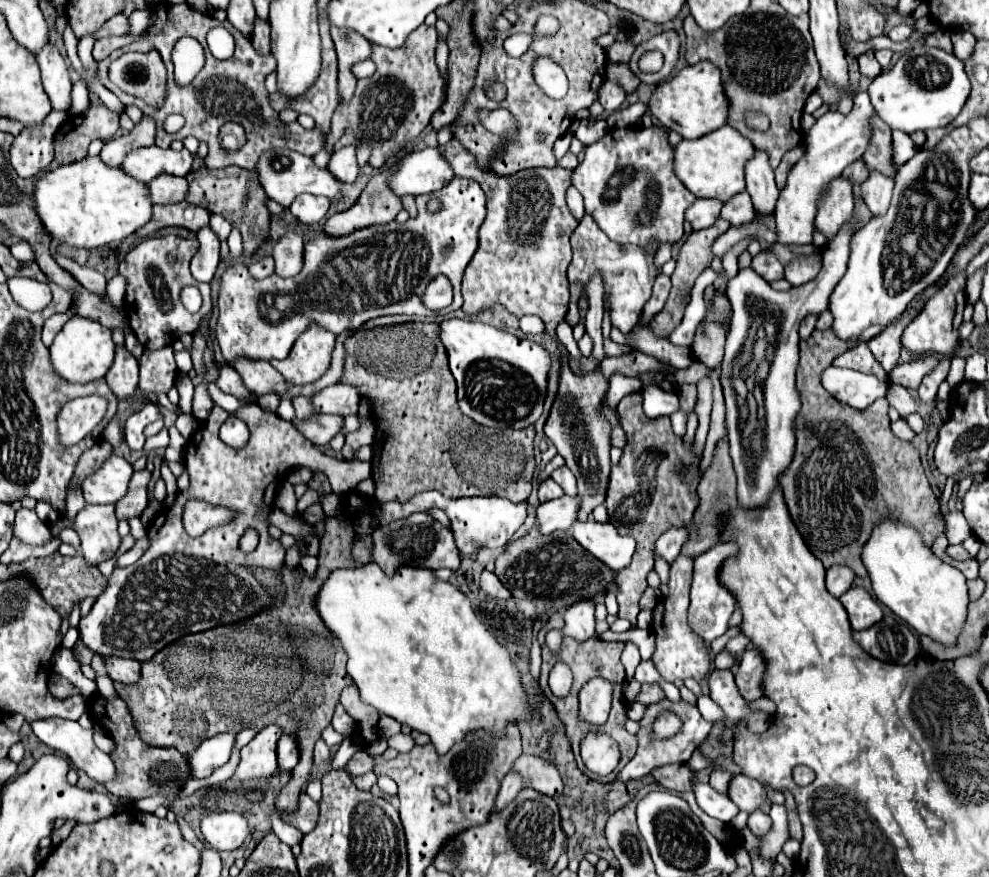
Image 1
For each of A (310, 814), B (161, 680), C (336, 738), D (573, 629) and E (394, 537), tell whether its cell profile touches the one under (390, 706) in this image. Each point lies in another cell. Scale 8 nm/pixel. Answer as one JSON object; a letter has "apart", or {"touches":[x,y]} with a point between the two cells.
{"A":"apart","B":{"touches":[327,627]},"C":"apart","D":"apart","E":{"touches":[400,566]}}

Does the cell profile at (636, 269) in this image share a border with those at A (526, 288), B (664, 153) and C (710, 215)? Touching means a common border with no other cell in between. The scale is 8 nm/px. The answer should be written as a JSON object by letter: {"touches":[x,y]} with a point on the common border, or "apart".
{"A":{"touches":[571,252]},"B":{"touches":[608,236]},"C":"apart"}

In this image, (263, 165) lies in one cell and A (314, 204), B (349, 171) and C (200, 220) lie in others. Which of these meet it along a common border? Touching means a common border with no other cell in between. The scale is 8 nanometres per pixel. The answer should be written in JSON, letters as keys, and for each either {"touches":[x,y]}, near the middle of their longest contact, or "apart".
{"A":{"touches":[311,194]},"B":{"touches":[335,177]},"C":"apart"}

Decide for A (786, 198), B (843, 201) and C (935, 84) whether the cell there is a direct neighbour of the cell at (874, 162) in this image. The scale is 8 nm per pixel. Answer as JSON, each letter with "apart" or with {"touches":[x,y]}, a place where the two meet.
{"A":{"touches":[869,135]},"B":"apart","C":{"touches":[883,121]}}

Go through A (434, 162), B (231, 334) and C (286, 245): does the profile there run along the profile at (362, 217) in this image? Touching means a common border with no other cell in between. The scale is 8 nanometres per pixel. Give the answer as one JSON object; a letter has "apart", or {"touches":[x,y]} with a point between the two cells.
{"A":{"touches":[388,186]},"B":{"touches":[357,229]},"C":"apart"}

